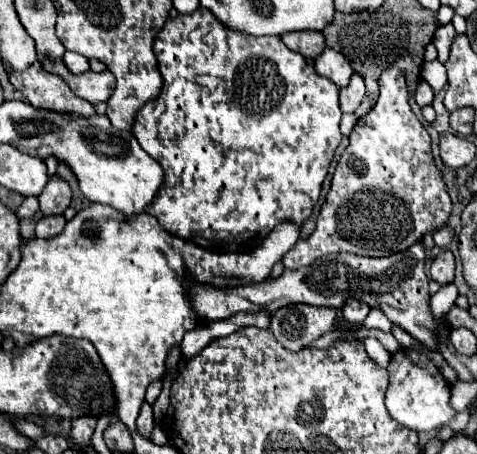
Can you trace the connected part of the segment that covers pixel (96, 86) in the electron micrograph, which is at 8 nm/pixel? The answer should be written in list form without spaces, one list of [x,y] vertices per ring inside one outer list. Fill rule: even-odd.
[[[45,59],[41,63],[47,71],[53,71],[57,75],[61,75],[67,85],[71,87],[71,91],[89,101],[91,105],[97,105],[101,101],[107,101],[115,89],[115,77],[111,71],[101,71],[101,73],[93,73],[93,71],[87,71],[87,73],[81,73],[81,75],[73,75],[67,65],[61,61],[61,59]],[[55,65],[55,69],[53,69]]]

